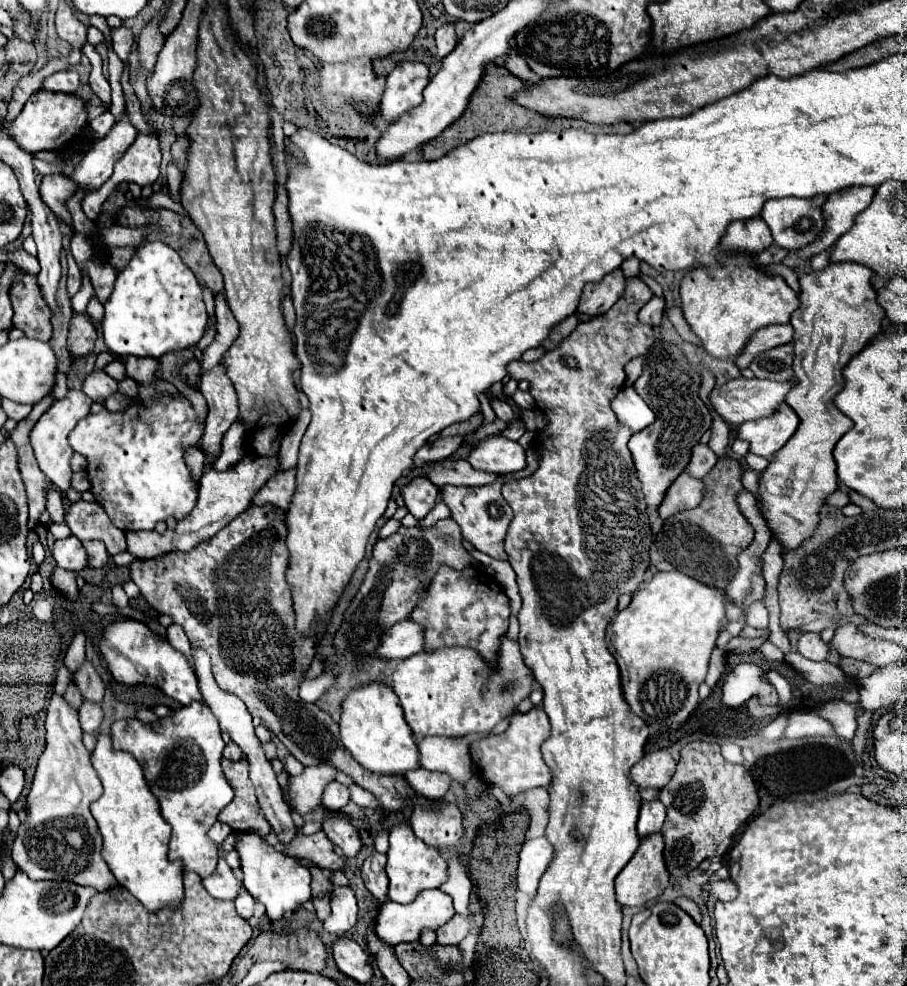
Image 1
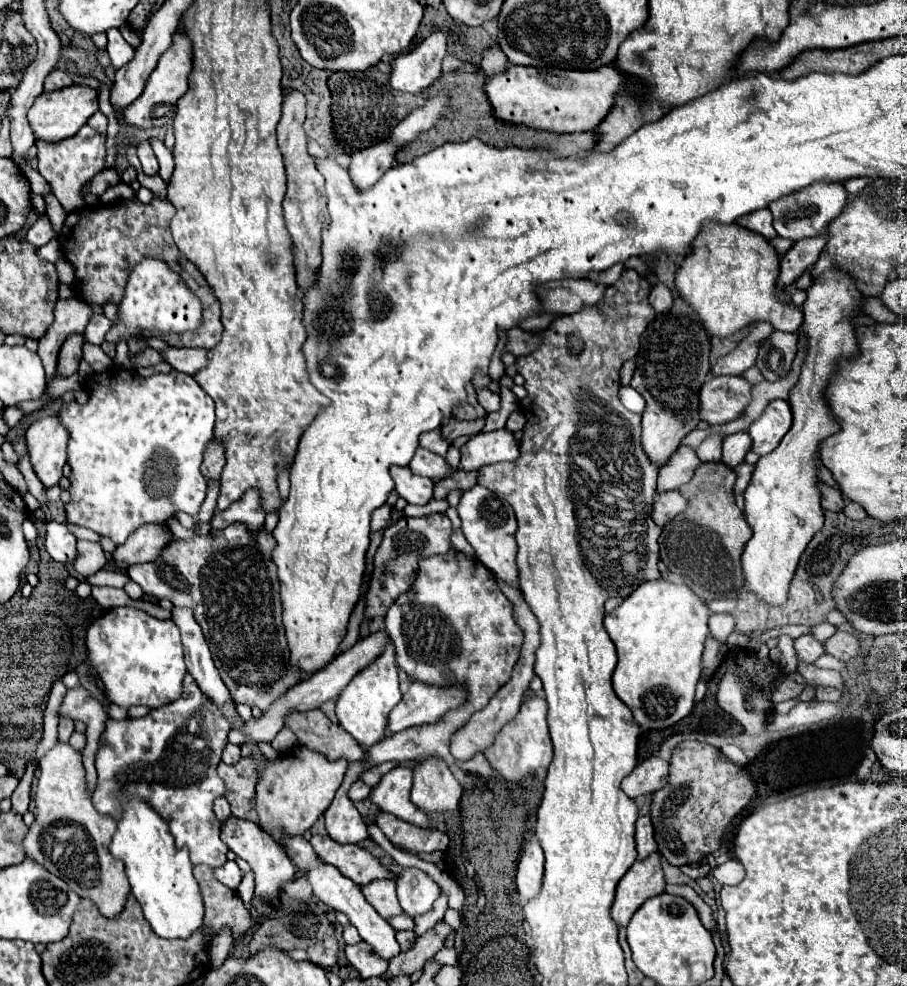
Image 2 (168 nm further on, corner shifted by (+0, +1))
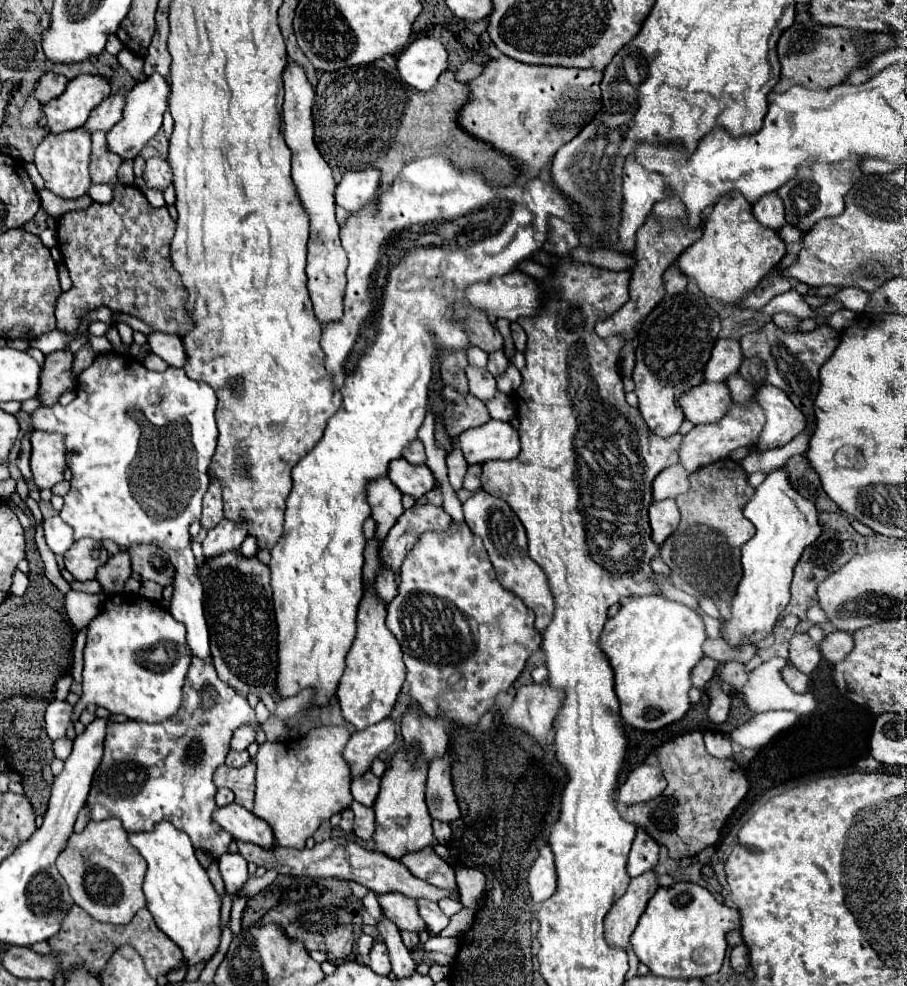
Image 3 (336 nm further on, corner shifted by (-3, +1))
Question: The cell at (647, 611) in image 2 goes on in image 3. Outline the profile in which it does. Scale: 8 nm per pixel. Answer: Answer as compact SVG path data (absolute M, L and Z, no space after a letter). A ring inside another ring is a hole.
M663 595L633 597L615 617L607 619L601 649L615 671L615 693L621 703L623 723L643 731L657 731L683 719L691 707L691 671L703 657L705 639L701 615Z

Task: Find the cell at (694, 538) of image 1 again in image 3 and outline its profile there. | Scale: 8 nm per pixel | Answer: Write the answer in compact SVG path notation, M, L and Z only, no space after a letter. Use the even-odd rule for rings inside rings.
M729 457L695 471L689 491L677 497L681 523L665 539L661 559L699 593L731 601L741 579L741 545L755 535L753 523L743 517L743 507L751 497L753 489L747 483L745 471Z

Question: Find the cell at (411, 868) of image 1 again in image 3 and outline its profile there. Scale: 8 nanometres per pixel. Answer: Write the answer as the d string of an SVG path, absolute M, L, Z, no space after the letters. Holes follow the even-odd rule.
M421 897L421 899L417 899L417 907L419 907L419 915L425 919L427 929L433 935L439 935L439 931L449 925L449 917L443 915L443 911L439 909L439 905L435 901Z

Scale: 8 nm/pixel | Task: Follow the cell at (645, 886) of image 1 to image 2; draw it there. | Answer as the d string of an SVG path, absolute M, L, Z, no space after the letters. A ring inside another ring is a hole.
M658 853L644 861L636 861L618 883L616 899L612 905L614 923L618 927L626 927L646 899L664 893L664 885L666 881Z

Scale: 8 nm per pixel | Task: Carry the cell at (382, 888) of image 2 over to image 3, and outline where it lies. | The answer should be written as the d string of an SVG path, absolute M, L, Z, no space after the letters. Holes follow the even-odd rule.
M381 893L377 895L379 905L389 921L393 921L401 931L421 931L425 929L423 919L417 913L415 899L409 899L401 893Z

